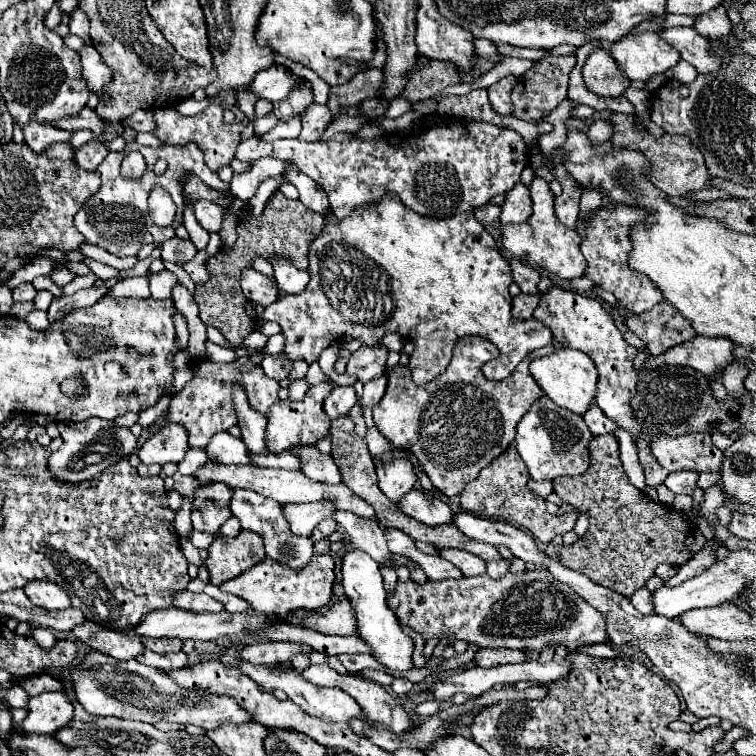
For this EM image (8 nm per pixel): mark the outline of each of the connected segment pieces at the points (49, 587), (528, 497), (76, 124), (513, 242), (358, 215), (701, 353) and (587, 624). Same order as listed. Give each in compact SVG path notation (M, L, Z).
M30 581L24 589L28 599L46 611L56 611L56 609L68 609L70 607L70 597L66 591L50 581Z
M510 445L488 467L484 467L474 481L470 481L464 487L464 491L460 493L460 505L462 505L462 509L476 513L476 515L504 519L508 523L518 523L520 527L530 531L536 541L548 545L556 535L562 535L562 533L574 529L578 511L572 511L566 515L550 515L546 509L546 503L538 503L536 495L526 489L528 481L530 481L530 473L528 473L524 461L522 461L522 457L518 457L518 451L514 449L514 445Z
M84 107L78 115L74 117L64 117L62 121L54 121L52 127L60 127L60 129L68 129L68 131L78 131L78 129L92 129L94 135L100 135L106 127L106 121L102 121L96 111L90 107Z
M534 177L534 181L530 183L530 195L532 195L532 207L534 213L530 215L528 221L520 223L520 225L502 225L502 241L504 247L522 263L530 265L530 267L542 267L548 273L554 273L562 279L576 279L582 277L582 269L586 269L586 259L580 253L580 235L574 229L568 229L566 225L562 225L556 215L554 215L554 195L550 191L550 185L540 179Z
M386 195L380 203L374 205L374 209L370 207L360 207L356 213L352 213L350 217L338 221L338 225L328 225L322 229L320 237L310 245L310 283L308 287L304 289L304 293L298 293L298 295L282 295L278 301L274 301L272 305L268 305L264 309L264 319L270 319L270 321L276 321L280 327L282 327L282 335L284 335L284 355L288 355L290 361L306 361L308 365L318 361L320 353L332 343L332 339L342 339L342 337L354 337L354 339L360 339L364 341L366 345L374 345L376 341L380 341L386 333L398 333L400 337L404 339L410 339L414 343L414 351L410 355L410 371L412 371L412 379L416 381L418 387L430 383L434 377L438 377L446 365L450 363L450 349L454 347L454 343L462 337L468 337L468 335L476 335L476 337L484 337L488 341L492 341L498 349L500 349L500 357L498 359L492 359L488 363L484 363L482 367L482 373L488 377L488 379L504 379L508 377L514 367L528 355L532 353L534 349L540 349L548 343L552 343L552 333L546 325L542 325L542 321L538 319L526 319L526 321L520 321L516 317L512 317L510 313L510 293L508 293L508 285L512 283L512 273L510 273L510 265L506 263L506 259L500 255L498 247L496 247L496 241L492 239L492 235L488 235L484 231L484 227L476 221L474 217L474 211L466 211L462 215L456 215L456 217L450 217L450 219L430 219L430 217L422 217L410 209L406 209L398 197L392 197L392 195Z
M696 335L692 341L686 341L682 345L676 345L672 349L668 349L666 353L654 357L648 355L644 365L640 365L636 369L636 373L642 373L646 369L656 369L662 363L664 365L684 365L684 367L692 367L702 371L704 375L718 375L716 371L726 367L728 363L734 361L732 351L734 351L734 343L726 341L722 337L702 337Z
M536 567L534 571L524 573L506 573L502 579L492 579L486 573L476 577L462 577L462 579L444 579L444 581L398 581L394 593L388 595L388 607L394 611L398 625L414 629L424 643L430 639L438 641L466 641L468 645L478 647L504 647L504 649L522 649L522 651L542 651L546 645L558 647L564 645L568 653L576 653L578 647L594 645L594 643L608 643L604 617L598 609L590 607L582 597L574 593L566 583L556 581L548 569Z

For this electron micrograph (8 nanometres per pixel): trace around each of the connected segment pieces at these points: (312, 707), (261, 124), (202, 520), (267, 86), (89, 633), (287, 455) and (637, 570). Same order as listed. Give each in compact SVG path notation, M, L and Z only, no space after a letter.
M240 661L240 663L234 663L234 665L226 665L226 667L232 667L232 669L238 669L242 671L246 677L250 677L256 685L264 687L266 691L274 691L274 689L282 689L290 701L294 701L302 711L314 715L314 717L320 717L324 721L344 721L344 723L350 723L352 717L358 717L360 721L364 721L366 725L372 725L374 729L378 731L386 731L386 727L382 725L376 725L372 721L366 721L364 719L364 713L360 709L360 705L350 697L346 695L344 691L340 689L330 689L330 687L318 687L318 685L310 685L310 681L306 681L298 671L276 671L274 667L262 667L262 665L250 665L246 661Z
M268 113L266 117L262 117L262 119L256 121L256 131L254 131L254 135L256 135L256 137L262 137L262 135L264 135L266 131L270 131L276 123L278 123L278 119L274 117L274 113Z
M206 501L202 511L192 511L192 523L196 531L210 533L212 537L220 537L222 523L230 517L230 509L220 509L216 503Z
M274 63L270 69L264 69L256 75L252 83L252 91L262 99L270 99L272 103L286 99L288 93L302 83L300 77L286 71L286 65Z
M86 621L84 625L78 625L74 631L78 641L86 643L90 649L106 653L118 661L128 661L128 659L136 659L144 645L140 643L138 637L130 637L130 635L122 635L116 633L112 629L102 629L96 623Z
M284 451L284 453L280 453L280 455L256 455L256 453L252 453L252 455L250 455L250 461L254 461L256 465L262 465L262 467L296 469L296 471L302 469L300 459L298 459L294 453L290 453L290 451Z
M600 435L594 437L590 441L590 467L584 475L580 477L558 477L552 481L554 483L554 493L568 505L576 507L578 511L588 513L588 521L590 527L586 531L584 537L580 537L576 543L572 545L564 545L556 557L558 561L574 571L584 573L590 581L612 589L620 595L624 595L626 599L630 599L634 595L634 591L642 589L646 585L646 581L654 575L654 569L660 563L670 563L670 565L684 565L686 561L692 559L692 549L686 547L686 539L694 529L694 523L680 511L676 511L670 505L652 501L644 491L634 489L634 485L630 483L630 479L626 477L624 469L622 469L622 461L620 461L620 453L618 453L618 441L614 435Z

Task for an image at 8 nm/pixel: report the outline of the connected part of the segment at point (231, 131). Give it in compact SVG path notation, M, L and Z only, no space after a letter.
M210 105L206 107L202 113L194 115L194 117L184 117L180 115L174 107L162 107L162 109L154 109L154 123L156 123L156 129L154 129L154 135L164 143L164 145L186 145L190 141L194 141L202 153L204 153L204 159L206 161L214 161L220 157L220 163L206 163L210 171L218 171L222 169L224 165L230 165L232 159L234 159L234 151L240 143L240 131L244 129L242 125L236 125L236 123L226 123L224 117L222 117L224 109L218 107L218 105Z

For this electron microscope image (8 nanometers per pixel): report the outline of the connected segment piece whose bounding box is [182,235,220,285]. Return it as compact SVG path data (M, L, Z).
M212 235L210 237L210 243L206 249L198 251L194 259L190 259L188 263L184 263L184 271L190 275L190 279L196 283L196 285L204 285L208 279L210 279L210 271L206 267L208 259L214 257L214 253L218 251L218 243L220 243L220 235Z

